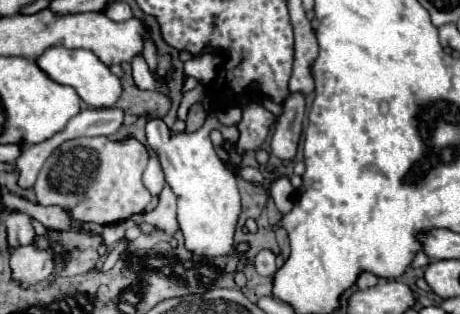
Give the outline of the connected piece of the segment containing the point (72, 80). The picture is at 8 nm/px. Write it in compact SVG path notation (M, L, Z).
M54 45L54 47L48 47L40 57L34 59L34 63L56 83L60 85L68 85L68 87L74 87L76 93L80 95L80 99L84 103L88 103L90 107L112 107L120 93L122 93L122 85L120 85L120 79L116 75L110 73L110 69L92 53L92 51L86 51L86 49L66 49L66 47L60 47L60 45Z

